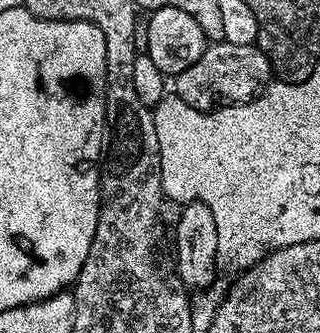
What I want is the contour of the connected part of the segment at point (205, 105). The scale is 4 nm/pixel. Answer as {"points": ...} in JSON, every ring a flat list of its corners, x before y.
{"points":[[216,41,207,44,204,55,200,55,200,59,196,59,188,71,177,73,172,81,172,89,177,97,188,103,188,107,208,113,223,105,244,105,247,101,253,101,271,81,270,61,257,44]]}

